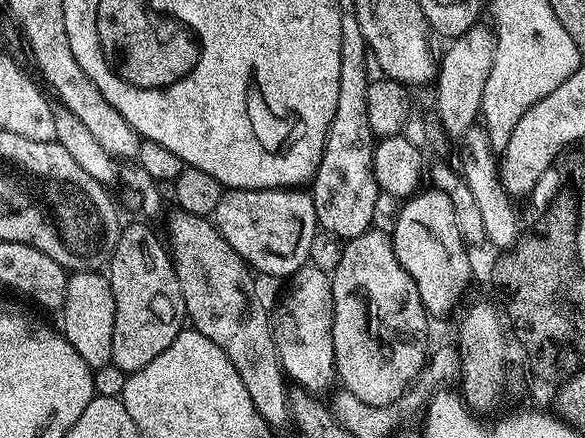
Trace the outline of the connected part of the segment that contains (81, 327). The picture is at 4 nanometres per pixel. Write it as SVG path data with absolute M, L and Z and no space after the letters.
M80 270L71 273L66 280L66 302L60 311L60 317L66 321L64 333L84 356L84 360L91 368L111 365L112 336L114 335L114 321L116 320L116 300L112 296L109 277L97 270Z

